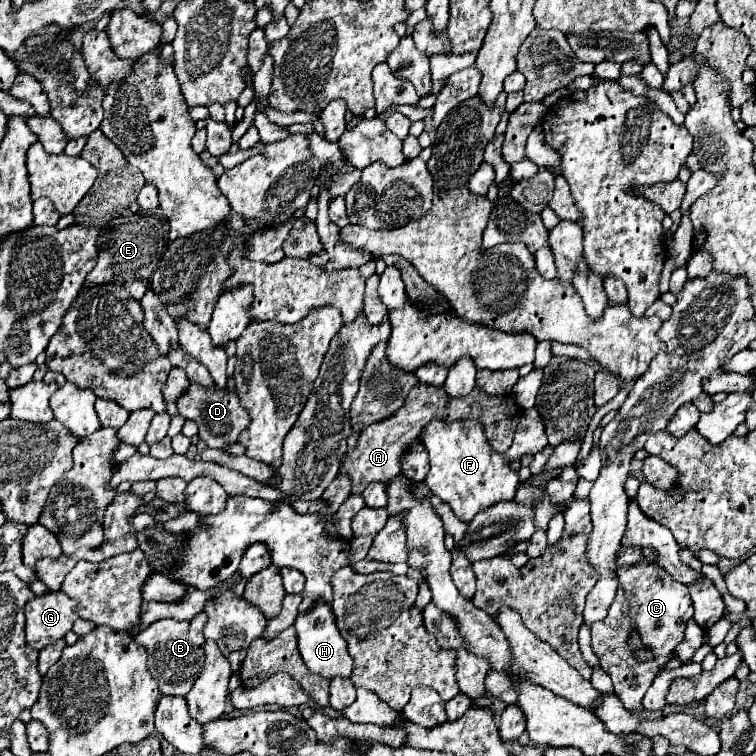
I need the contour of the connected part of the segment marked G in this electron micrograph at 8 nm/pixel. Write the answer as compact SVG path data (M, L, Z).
M47 590L45 594L31 598L25 604L27 644L35 650L43 650L45 646L63 638L77 620L77 614L73 612L75 606L77 600L69 598L61 590Z

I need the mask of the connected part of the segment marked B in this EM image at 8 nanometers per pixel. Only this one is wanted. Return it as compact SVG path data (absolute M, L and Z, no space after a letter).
M201 612L199 616L191 620L157 620L145 632L139 632L135 636L137 644L143 644L147 648L147 662L149 662L149 672L157 678L159 690L167 696L185 696L197 676L201 674L201 664L205 662L203 656L203 626L207 622L207 616Z

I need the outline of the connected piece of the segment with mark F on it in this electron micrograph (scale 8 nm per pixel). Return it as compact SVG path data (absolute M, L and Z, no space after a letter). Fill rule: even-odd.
M431 420L421 432L421 444L429 452L431 470L425 476L425 484L435 496L445 500L459 520L471 522L481 508L489 508L501 500L513 500L519 476L511 470L505 454L499 454L487 442L481 422L477 420Z

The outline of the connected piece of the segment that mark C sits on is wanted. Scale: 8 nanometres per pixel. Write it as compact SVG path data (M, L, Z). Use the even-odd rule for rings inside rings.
M621 546L615 560L615 574L619 580L617 596L609 608L605 620L595 622L591 628L591 646L597 654L601 668L613 678L615 694L621 698L627 710L641 710L641 700L655 676L675 656L677 646L685 638L685 626L693 618L693 602L685 584L673 580L661 566L655 566L643 558L643 550L637 546ZM631 632L637 632L643 644L650 648L648 660L639 662L633 656L627 640Z

